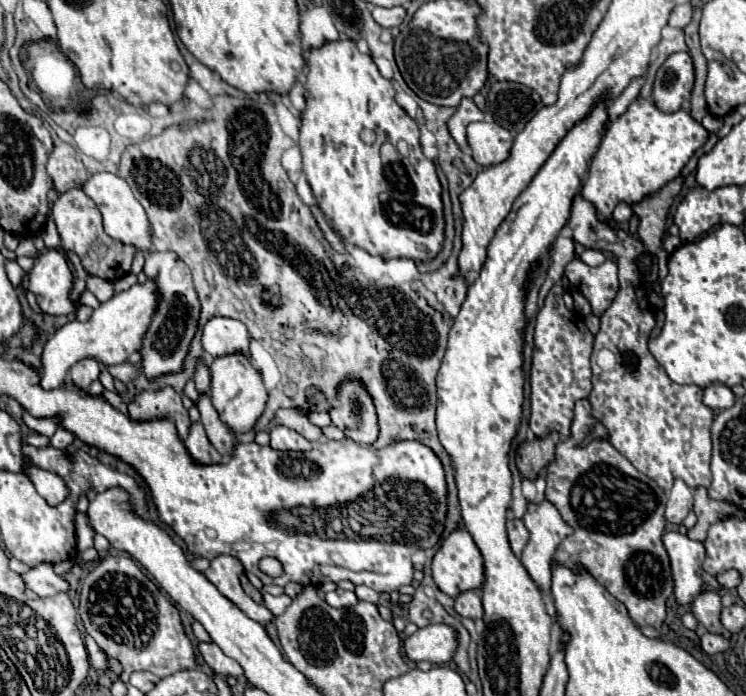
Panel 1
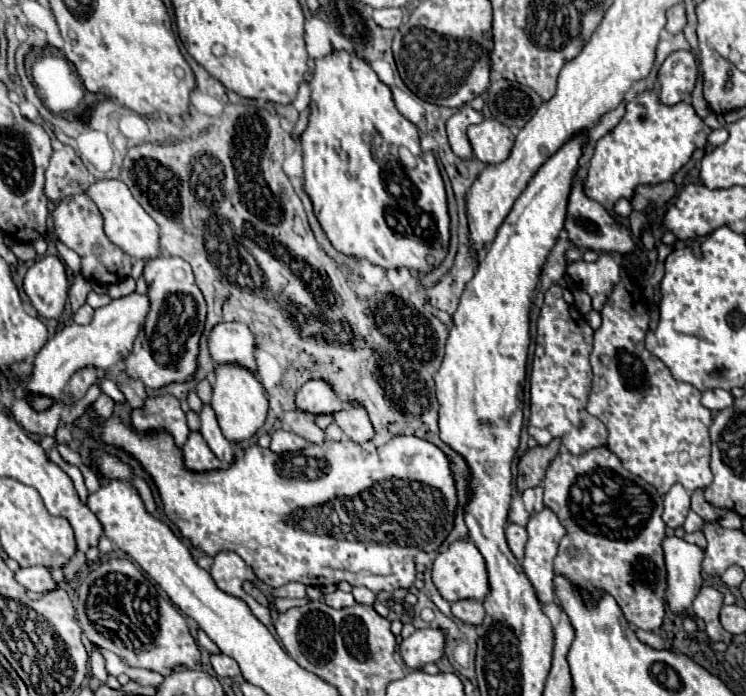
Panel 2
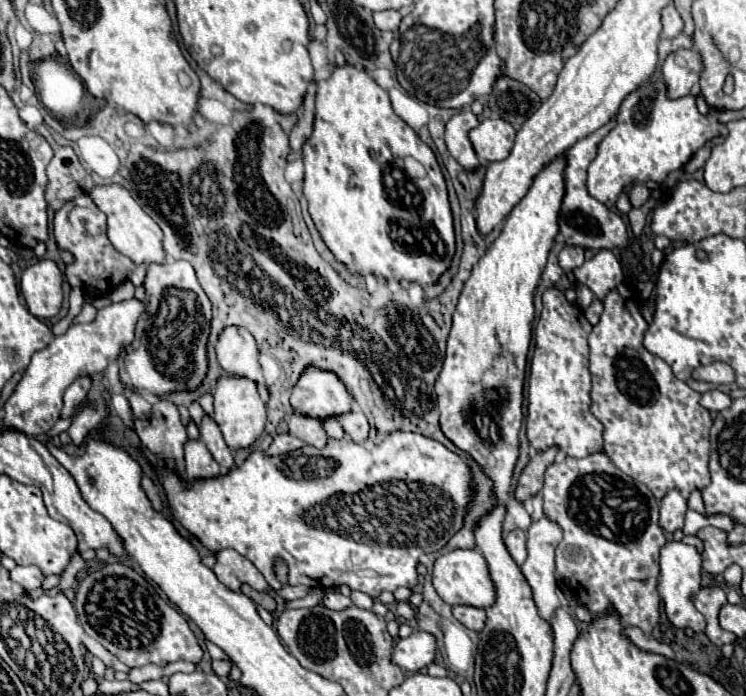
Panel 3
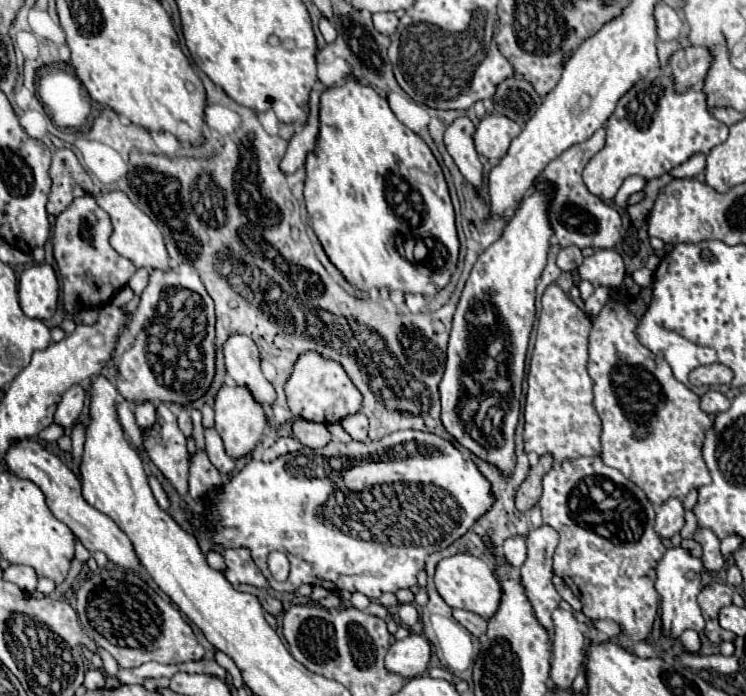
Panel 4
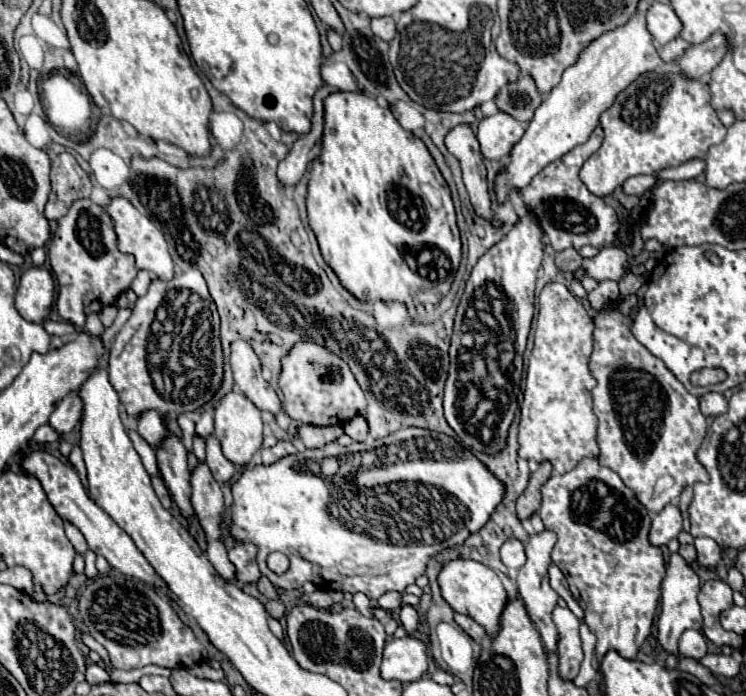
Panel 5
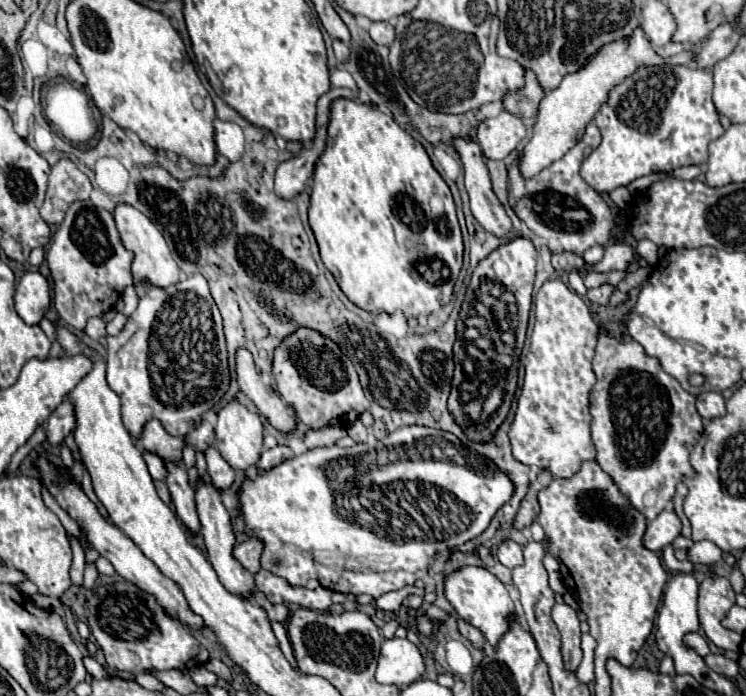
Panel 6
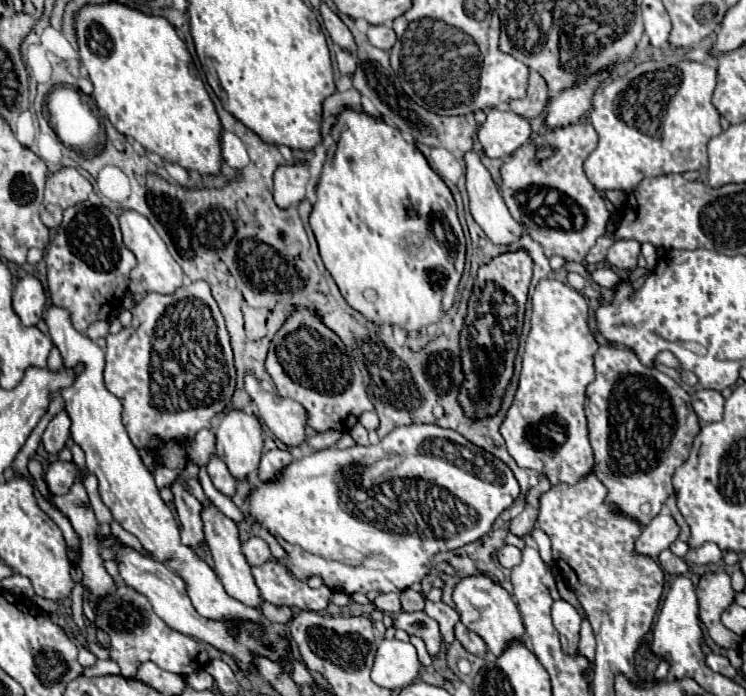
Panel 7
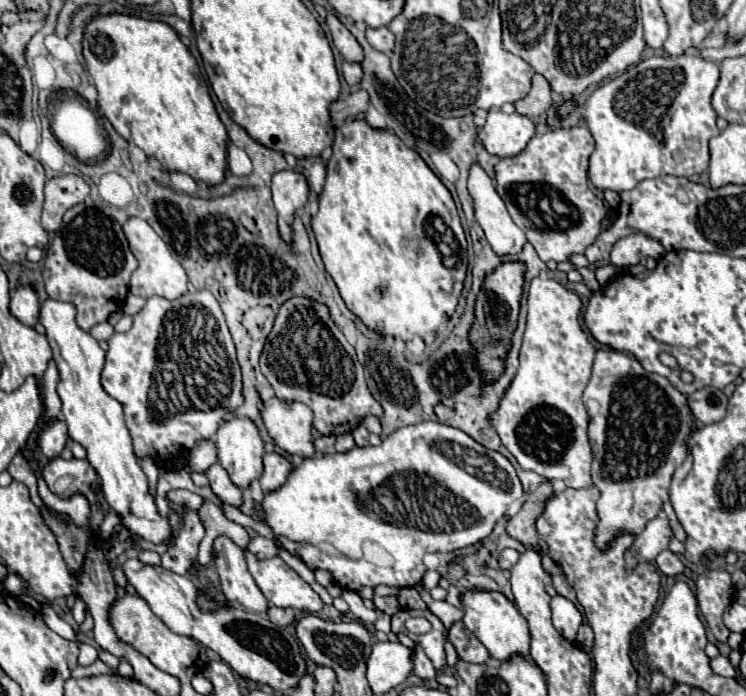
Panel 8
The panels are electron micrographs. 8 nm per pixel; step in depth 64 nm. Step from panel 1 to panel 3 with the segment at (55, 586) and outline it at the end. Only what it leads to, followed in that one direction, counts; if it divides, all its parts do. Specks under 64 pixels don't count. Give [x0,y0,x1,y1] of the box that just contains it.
[10,566,44,590]

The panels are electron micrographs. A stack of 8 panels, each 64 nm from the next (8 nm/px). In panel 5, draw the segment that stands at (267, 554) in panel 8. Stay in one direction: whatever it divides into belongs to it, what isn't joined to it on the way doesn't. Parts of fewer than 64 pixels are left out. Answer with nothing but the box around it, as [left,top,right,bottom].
[228,542,256,582]

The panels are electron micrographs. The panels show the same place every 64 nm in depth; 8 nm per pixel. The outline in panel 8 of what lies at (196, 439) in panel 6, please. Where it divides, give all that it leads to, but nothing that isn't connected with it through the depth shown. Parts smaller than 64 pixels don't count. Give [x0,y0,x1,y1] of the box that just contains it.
[186,440,218,474]

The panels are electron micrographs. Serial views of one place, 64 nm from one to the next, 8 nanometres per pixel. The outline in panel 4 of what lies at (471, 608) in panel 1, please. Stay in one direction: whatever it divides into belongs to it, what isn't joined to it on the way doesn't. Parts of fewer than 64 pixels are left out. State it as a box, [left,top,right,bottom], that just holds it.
[454,610,488,638]

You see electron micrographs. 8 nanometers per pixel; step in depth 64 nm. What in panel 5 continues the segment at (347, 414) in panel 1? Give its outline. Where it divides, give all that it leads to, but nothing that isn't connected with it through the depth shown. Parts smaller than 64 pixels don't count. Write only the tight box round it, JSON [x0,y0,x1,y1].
[344,416,368,442]

